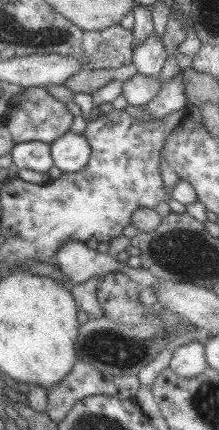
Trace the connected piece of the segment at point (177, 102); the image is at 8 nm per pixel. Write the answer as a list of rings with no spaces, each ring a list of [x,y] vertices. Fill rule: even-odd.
[[[180,72],[171,77],[167,82],[163,82],[159,93],[154,95],[150,102],[142,106],[144,115],[149,120],[158,120],[169,115],[172,111],[186,108],[188,102],[182,85],[182,74]]]

